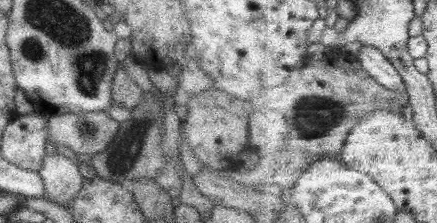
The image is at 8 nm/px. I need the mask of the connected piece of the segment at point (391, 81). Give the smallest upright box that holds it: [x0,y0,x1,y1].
[358,46,408,92]

